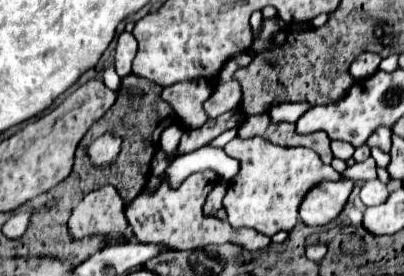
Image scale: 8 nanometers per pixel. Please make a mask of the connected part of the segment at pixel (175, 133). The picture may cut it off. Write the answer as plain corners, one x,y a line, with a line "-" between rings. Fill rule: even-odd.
167,127
159,139
159,147
161,149
167,149
167,155
177,155
177,145
183,134
181,127

